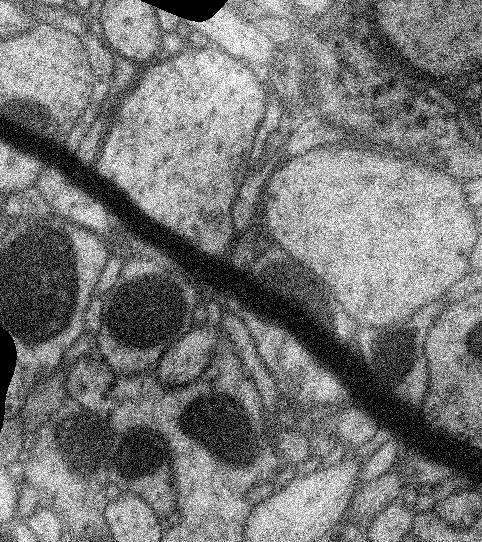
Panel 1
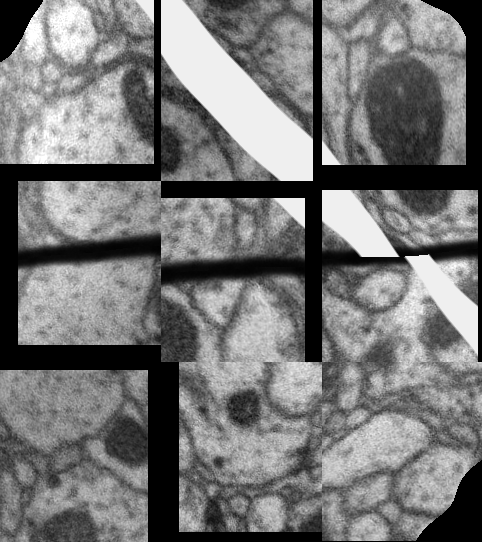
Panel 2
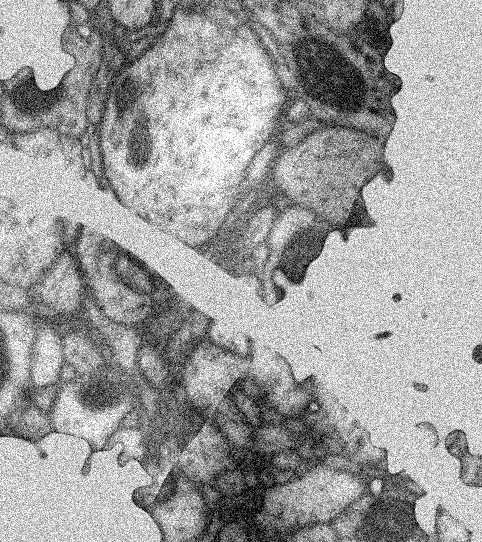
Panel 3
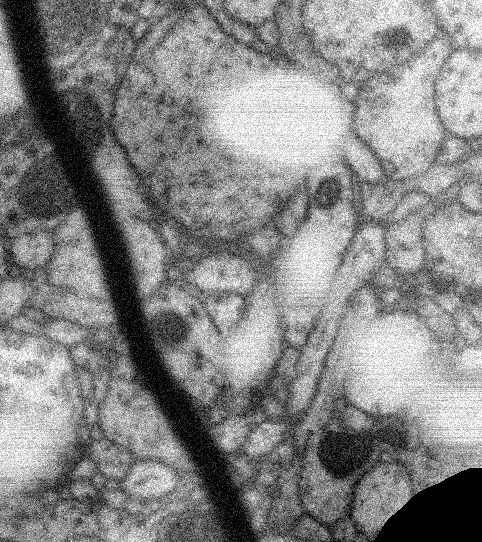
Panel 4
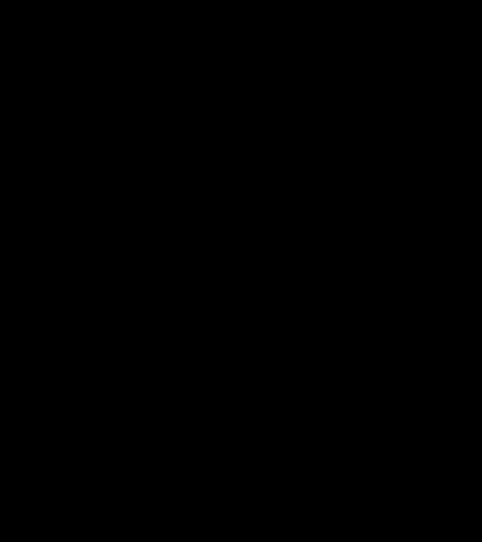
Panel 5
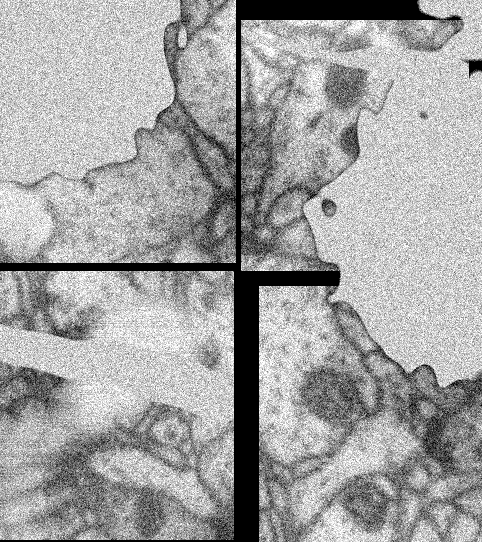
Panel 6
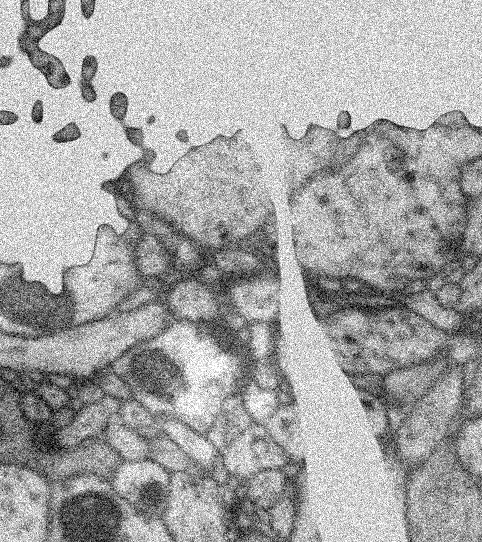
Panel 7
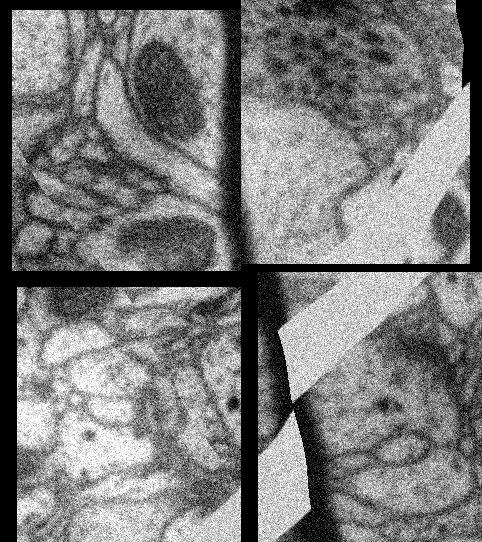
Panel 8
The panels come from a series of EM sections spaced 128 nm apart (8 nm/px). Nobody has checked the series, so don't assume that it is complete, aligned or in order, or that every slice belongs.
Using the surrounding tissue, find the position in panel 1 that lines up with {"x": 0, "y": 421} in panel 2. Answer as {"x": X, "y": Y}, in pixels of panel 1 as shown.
{"x": 472, "y": 220}

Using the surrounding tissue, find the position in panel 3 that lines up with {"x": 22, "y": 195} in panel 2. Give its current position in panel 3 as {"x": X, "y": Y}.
{"x": 276, "y": 47}

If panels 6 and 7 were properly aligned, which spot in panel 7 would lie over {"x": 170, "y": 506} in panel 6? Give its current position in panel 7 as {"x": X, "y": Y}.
{"x": 405, "y": 509}

